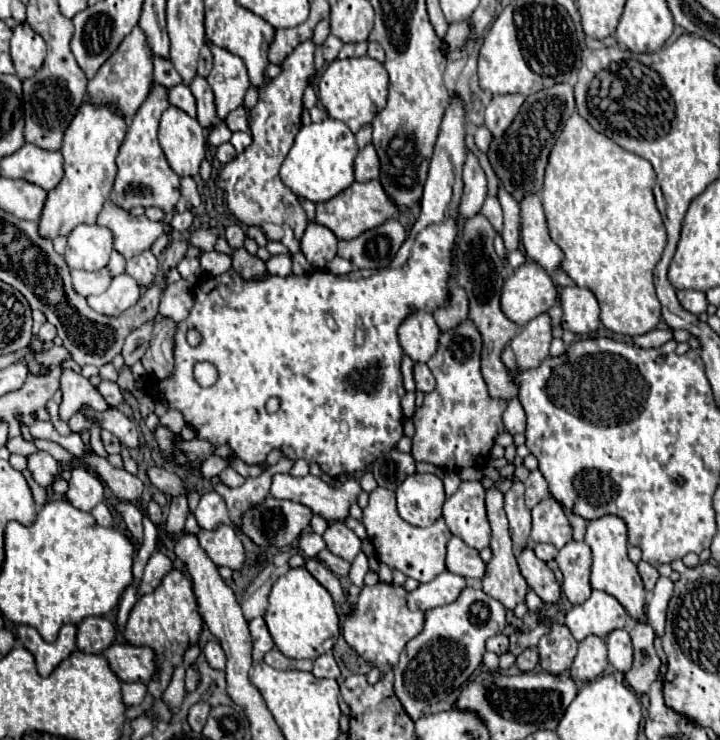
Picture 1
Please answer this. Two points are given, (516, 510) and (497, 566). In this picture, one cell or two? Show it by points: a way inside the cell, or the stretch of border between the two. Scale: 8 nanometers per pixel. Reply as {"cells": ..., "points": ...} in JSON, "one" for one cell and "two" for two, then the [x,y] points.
{"cells":"two","points":[[504,494],[504,509],[509,523],[509,532],[511,533],[512,545],[514,546],[514,551],[516,552]]}

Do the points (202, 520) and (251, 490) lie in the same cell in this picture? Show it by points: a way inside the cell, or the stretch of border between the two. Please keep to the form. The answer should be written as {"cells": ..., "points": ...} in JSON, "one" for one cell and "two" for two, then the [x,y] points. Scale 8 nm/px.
{"cells":"two","points":[[213,487],[215,489],[215,492],[218,492],[223,497],[223,500],[225,500],[227,510],[229,513],[229,518],[231,519],[232,525]]}

